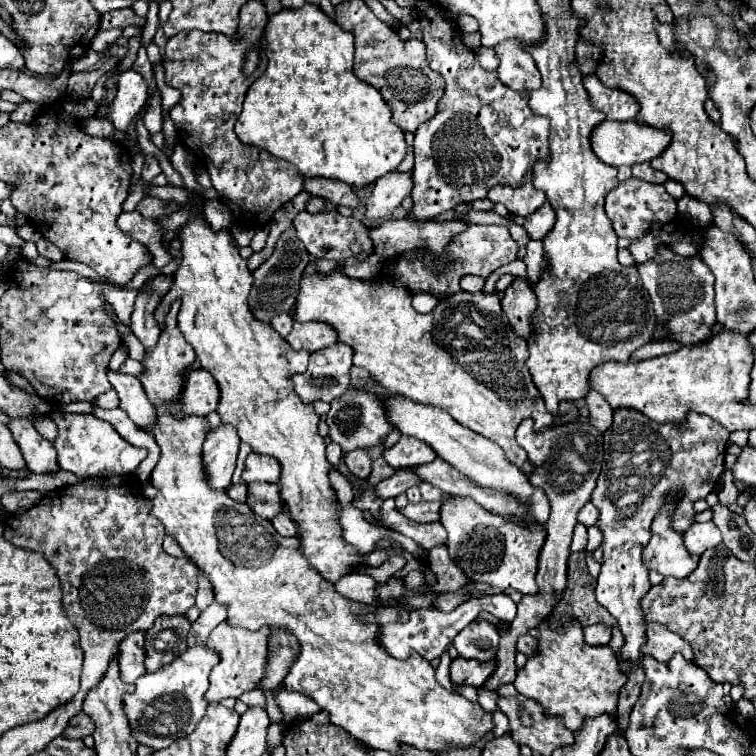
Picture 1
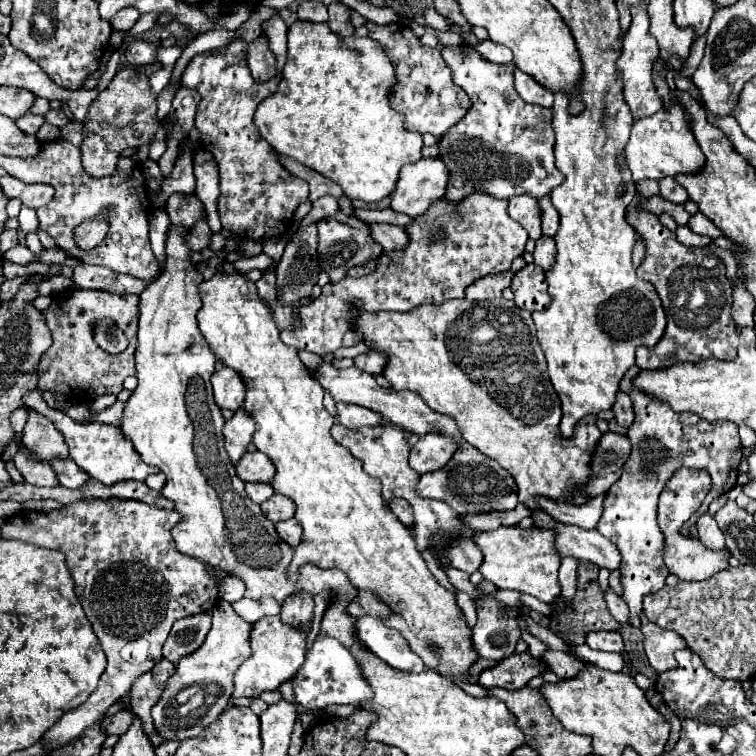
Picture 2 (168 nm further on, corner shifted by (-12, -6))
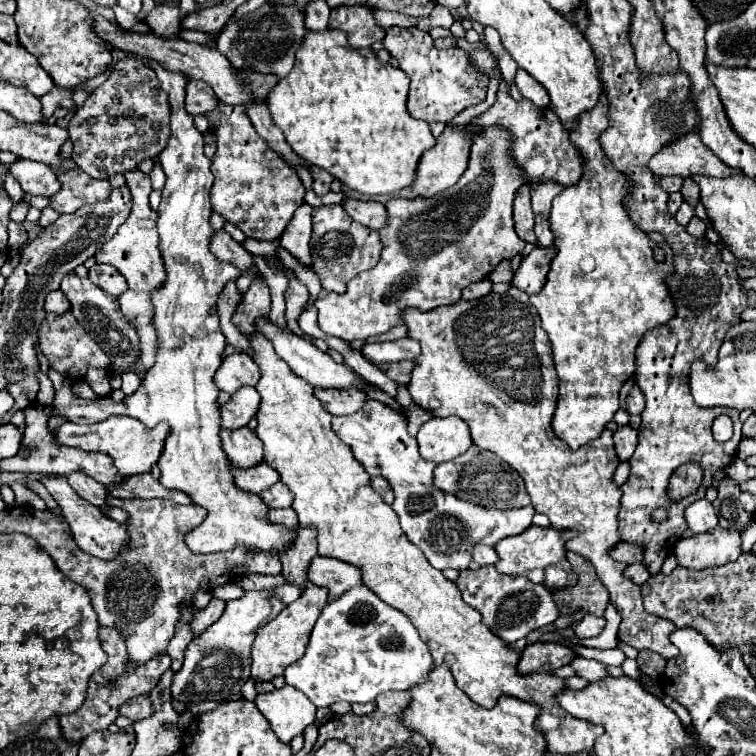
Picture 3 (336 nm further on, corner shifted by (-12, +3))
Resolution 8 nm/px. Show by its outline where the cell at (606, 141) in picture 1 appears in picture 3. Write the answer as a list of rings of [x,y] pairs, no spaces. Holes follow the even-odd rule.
[[[688,133],[678,141],[670,143],[666,149],[656,153],[648,163],[652,173],[658,177],[664,175],[678,175],[678,177],[692,177],[692,175],[712,175],[712,177],[730,177],[742,173],[740,169],[724,165],[702,141],[698,133]]]

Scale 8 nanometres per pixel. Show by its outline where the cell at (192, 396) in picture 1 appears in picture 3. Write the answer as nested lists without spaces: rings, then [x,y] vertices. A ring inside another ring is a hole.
[[[234,353],[234,355],[228,355],[222,365],[218,367],[216,371],[216,385],[220,391],[226,391],[226,393],[236,393],[236,389],[244,387],[244,385],[250,385],[254,387],[260,379],[260,369],[256,365],[256,361],[246,355],[246,353]]]

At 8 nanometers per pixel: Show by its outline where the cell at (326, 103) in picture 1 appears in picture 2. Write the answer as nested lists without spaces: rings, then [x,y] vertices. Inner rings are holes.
[[[296,20],[288,28],[288,56],[282,70],[282,82],[276,94],[262,100],[254,114],[254,126],[260,136],[282,156],[296,160],[332,182],[340,184],[350,200],[378,202],[396,188],[398,172],[404,164],[422,158],[422,136],[404,130],[404,116],[390,108],[388,90],[394,86],[394,68],[378,42],[372,38],[356,38],[350,44],[334,34],[328,24]]]

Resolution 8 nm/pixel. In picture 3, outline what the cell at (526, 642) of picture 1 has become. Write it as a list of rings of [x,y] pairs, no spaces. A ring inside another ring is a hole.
[[[578,657],[578,659],[572,661],[570,665],[578,671],[580,677],[584,677],[584,679],[588,679],[588,681],[592,681],[592,683],[594,683],[594,681],[602,681],[602,679],[608,677],[608,669],[606,669],[606,665],[600,663],[600,661],[594,661],[594,659]]]

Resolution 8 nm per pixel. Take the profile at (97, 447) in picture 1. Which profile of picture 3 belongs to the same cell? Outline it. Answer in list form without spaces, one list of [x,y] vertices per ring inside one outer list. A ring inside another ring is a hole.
[[[110,415],[106,421],[100,421],[100,423],[94,423],[92,427],[88,427],[88,431],[86,431],[86,425],[76,425],[70,421],[66,421],[64,425],[60,425],[54,431],[54,439],[60,445],[76,447],[82,451],[108,453],[114,459],[116,469],[120,469],[120,473],[124,473],[128,477],[150,471],[150,467],[158,461],[168,435],[170,435],[170,425],[166,425],[166,423],[158,423],[156,427],[150,429],[144,423],[136,421],[134,417],[124,417],[124,415]]]

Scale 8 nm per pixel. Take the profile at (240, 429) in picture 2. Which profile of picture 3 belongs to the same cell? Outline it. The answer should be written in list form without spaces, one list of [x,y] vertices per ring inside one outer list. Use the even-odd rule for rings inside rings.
[[[254,387],[238,389],[226,405],[220,407],[220,425],[222,429],[238,429],[248,425],[248,421],[256,415],[260,405],[260,395]]]

